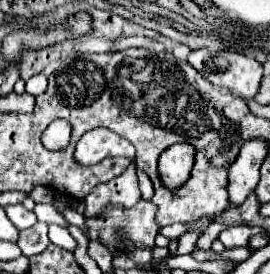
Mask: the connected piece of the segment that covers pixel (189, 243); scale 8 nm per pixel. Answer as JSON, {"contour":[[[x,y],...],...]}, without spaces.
{"contour":[[[196,230],[195,232],[187,232],[183,236],[181,236],[178,240],[178,247],[175,255],[184,255],[191,253],[200,238],[203,234],[203,230]]]}

